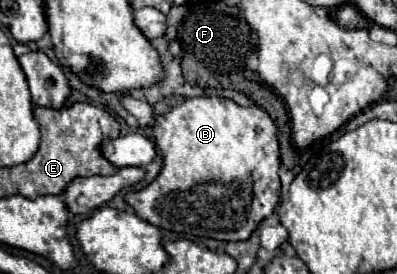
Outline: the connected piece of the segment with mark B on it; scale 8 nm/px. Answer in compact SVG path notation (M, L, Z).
M195 97L189 99L189 105L177 105L155 119L153 141L163 153L163 171L149 187L125 195L125 201L141 219L173 233L219 241L245 241L275 211L281 191L277 175L281 167L279 143L275 123L261 107L241 107L223 97Z

